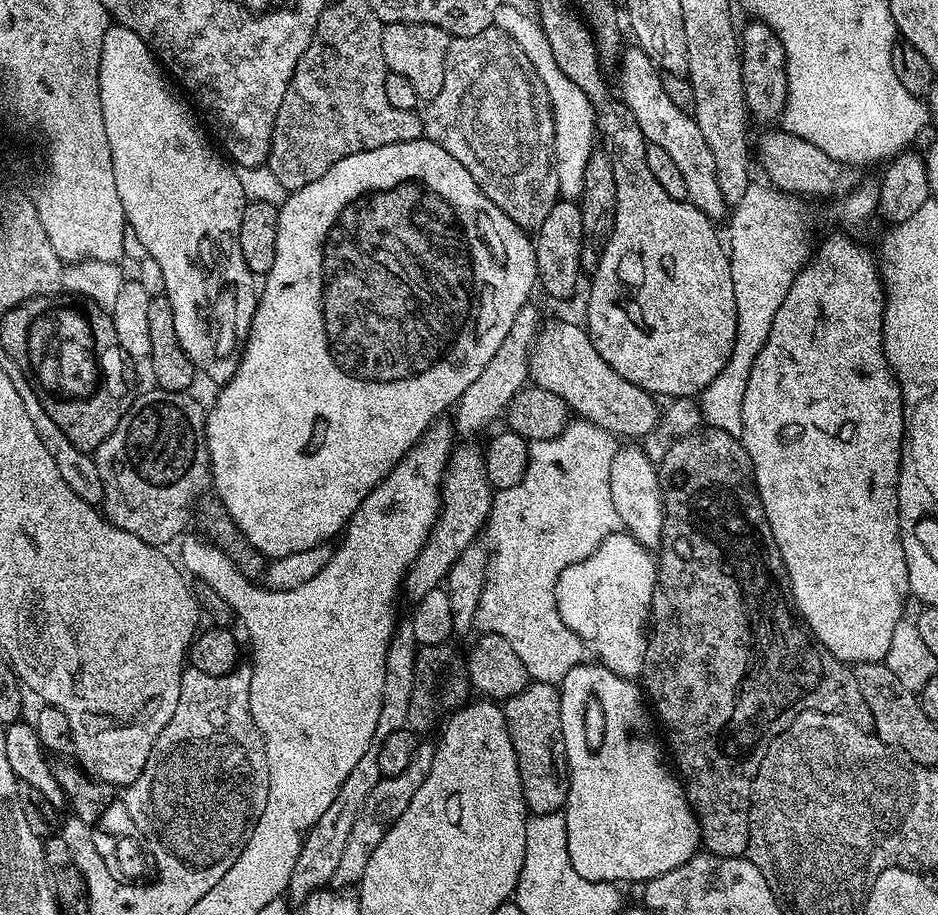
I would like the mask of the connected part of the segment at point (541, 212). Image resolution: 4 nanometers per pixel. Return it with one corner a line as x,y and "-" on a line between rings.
495,26
482,30
482,34
449,39
446,50
446,74
442,78
442,90
438,90
438,94
433,100
427,101
426,108
428,108
428,113
423,113
422,116
424,136
433,140
438,146
442,146
442,150
446,150
446,154
450,154
450,158
458,158
458,162
462,162
462,166
466,166
466,170
470,170
474,182
478,182
478,186
486,194
486,198
490,198
490,202
494,202
494,206
498,206
498,210
506,213
519,228
525,230
540,228
546,214
550,214
550,206
554,206
557,200
561,199
558,174
556,173
556,127
552,117
552,99
546,94
546,86
542,82
542,78
538,78
538,70
534,70
530,58
526,58
526,54
522,54
522,46
518,46
518,42
514,42
514,38
510,38
501,28

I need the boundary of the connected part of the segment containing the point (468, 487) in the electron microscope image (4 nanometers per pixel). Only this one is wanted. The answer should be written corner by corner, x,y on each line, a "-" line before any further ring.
461,443
457,445
452,452
450,467
445,472
444,480
441,484
441,512
435,525
427,538
426,546
420,551
418,558
408,569
405,576
405,587
416,590
419,597
424,596
424,588
427,586
429,590
441,587
445,583
448,572
455,566
456,560
473,545
477,539
476,536
485,529
489,514
494,507
494,489
489,482
489,476
486,474
484,455
481,451
474,452
473,448
466,445
469,443

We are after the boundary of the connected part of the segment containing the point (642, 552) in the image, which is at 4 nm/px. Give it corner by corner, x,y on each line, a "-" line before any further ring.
617,530
612,534
608,535
604,539
598,548
600,556
596,556
596,608
592,608
592,612
588,612
588,616
592,616
592,620
563,620
570,628
574,630
576,634
583,640
587,645
594,646
598,656
597,659
604,664
608,669
614,670
616,674
628,679
637,679
644,671
645,664
645,652
648,649
648,638
647,633
650,628
651,613
652,613
652,602
653,592
656,589
658,583
658,564
655,557
651,554
651,551
641,546
641,544
632,537
629,533
622,530

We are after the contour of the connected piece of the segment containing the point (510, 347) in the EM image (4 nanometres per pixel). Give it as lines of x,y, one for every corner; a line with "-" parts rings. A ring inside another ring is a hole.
535,302
524,304
514,317
514,326
510,326
510,334
506,334
502,346
498,346
494,358
490,358
490,363
482,369
482,374
478,374
474,382
470,382
466,394
462,394
462,398
456,401
454,432
457,437
470,438
466,436
478,435
496,415
501,415
511,400
529,383
528,353
532,351
541,327
539,306

